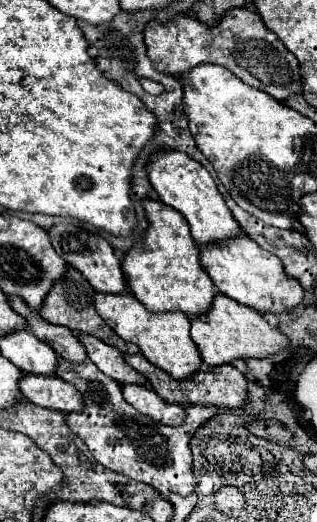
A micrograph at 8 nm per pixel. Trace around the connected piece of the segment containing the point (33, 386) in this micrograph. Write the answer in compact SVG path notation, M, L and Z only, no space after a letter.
M23 375L23 379L19 381L19 389L27 401L39 407L63 413L83 411L83 395L57 375Z

